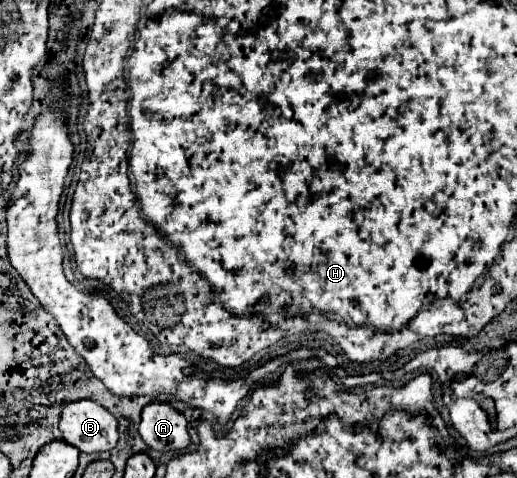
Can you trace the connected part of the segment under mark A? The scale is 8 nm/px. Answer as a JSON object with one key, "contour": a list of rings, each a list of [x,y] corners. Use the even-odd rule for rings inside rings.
{"contour":[[[150,401],[142,409],[140,435],[150,449],[172,451],[190,445],[186,417],[164,401]]]}

